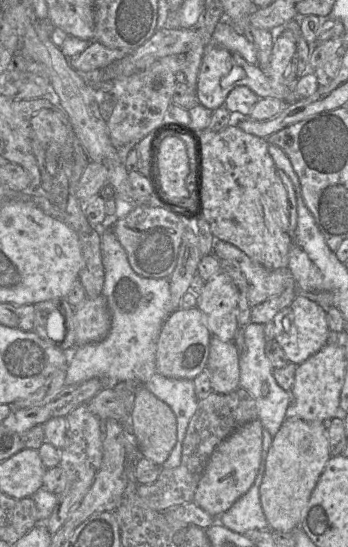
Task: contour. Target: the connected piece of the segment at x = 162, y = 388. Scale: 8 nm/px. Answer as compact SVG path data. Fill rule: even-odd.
M110 229L101 230L102 263L105 280L102 295L107 302L111 328L107 337L96 343L75 347L70 352L65 385L73 385L91 378L101 378L107 383L132 381L143 385L165 402L177 420L177 440L162 468L176 468L181 463L182 444L189 421L198 407L193 380L162 376L156 369L157 340L167 319L170 302L169 279L145 278L131 268L127 253Z

